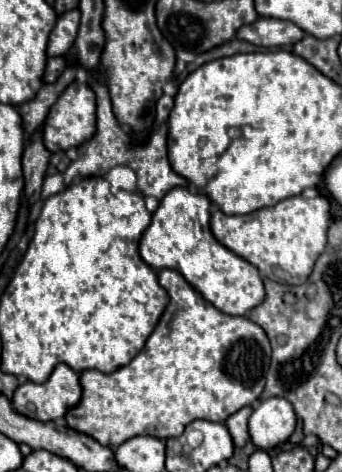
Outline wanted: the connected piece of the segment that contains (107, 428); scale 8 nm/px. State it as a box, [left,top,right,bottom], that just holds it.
[66,269,270,447]

